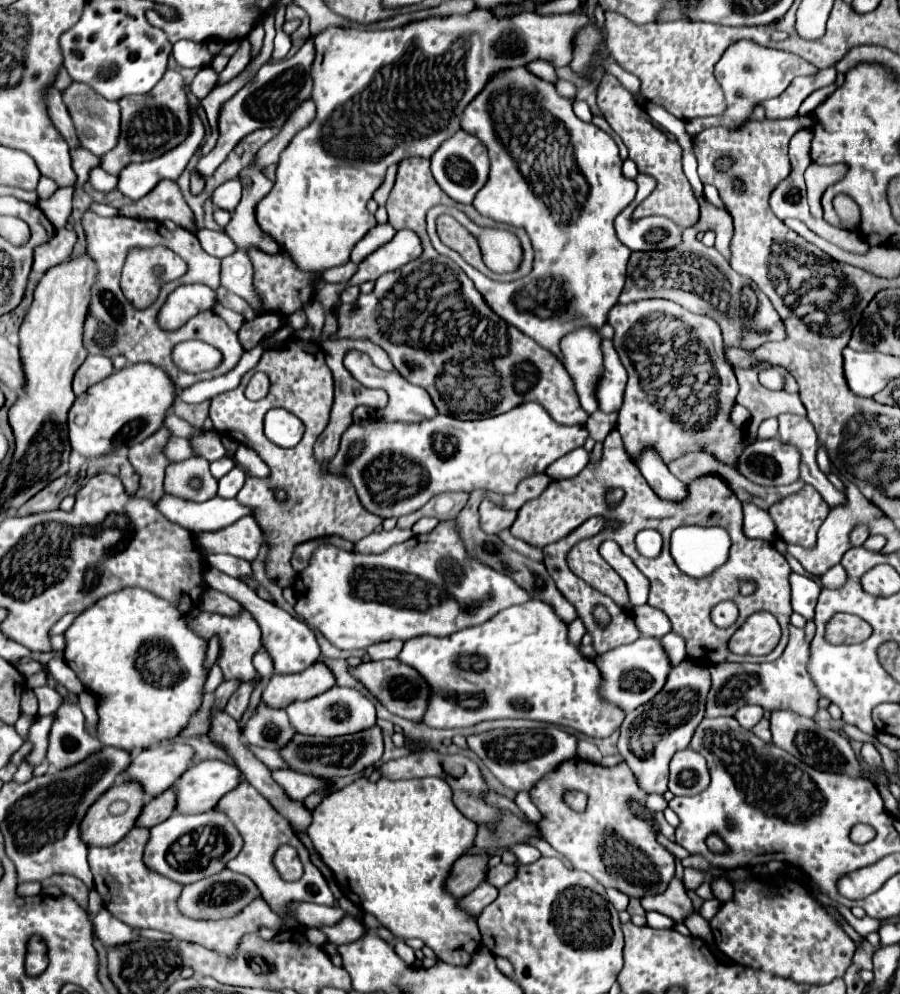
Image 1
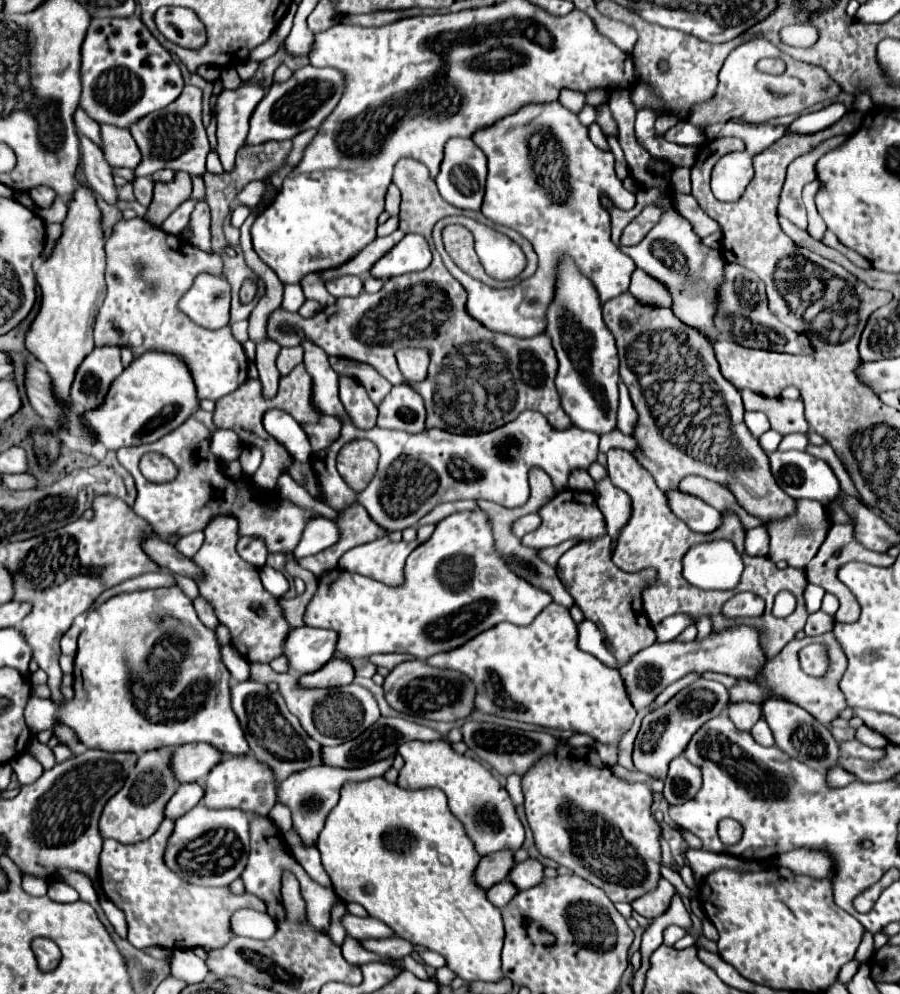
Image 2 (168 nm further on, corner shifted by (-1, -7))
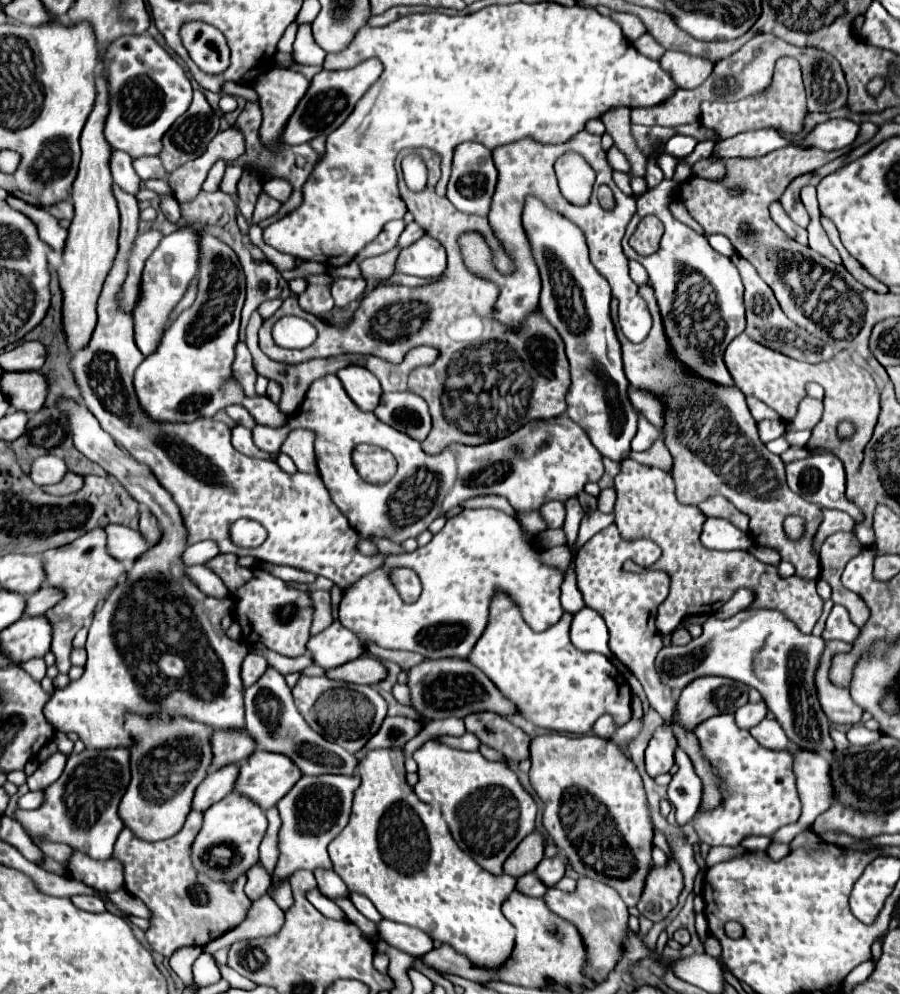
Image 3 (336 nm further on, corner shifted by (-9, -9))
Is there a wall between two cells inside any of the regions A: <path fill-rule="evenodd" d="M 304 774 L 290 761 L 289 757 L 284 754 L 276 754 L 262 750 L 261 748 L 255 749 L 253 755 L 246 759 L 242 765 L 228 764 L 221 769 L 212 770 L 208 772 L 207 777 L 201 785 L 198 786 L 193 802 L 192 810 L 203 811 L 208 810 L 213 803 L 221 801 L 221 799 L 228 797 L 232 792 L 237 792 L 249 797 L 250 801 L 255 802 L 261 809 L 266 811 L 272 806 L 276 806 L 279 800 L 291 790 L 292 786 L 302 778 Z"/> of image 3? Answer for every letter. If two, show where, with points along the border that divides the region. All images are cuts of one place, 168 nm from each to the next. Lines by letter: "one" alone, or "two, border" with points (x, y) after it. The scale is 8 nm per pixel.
A: two, border (240, 765), (236, 781), (233, 784), (234, 790)

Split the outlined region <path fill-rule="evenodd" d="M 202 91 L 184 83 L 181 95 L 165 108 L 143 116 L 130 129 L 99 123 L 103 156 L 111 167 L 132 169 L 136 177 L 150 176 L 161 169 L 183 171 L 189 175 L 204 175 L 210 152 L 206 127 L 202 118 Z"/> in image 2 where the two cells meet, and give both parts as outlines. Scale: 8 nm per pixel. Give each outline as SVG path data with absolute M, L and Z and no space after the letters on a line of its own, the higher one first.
M184 83L181 95L165 108L150 112L130 127L131 135L135 139L141 160L138 166L132 168L136 177L150 176L161 169L174 172L183 171L189 175L204 175L206 173L206 159L210 152L206 127L202 118L202 91L197 86Z
M99 123L103 156L111 167L132 169L141 160L141 151L131 135L130 129L123 129L115 125Z

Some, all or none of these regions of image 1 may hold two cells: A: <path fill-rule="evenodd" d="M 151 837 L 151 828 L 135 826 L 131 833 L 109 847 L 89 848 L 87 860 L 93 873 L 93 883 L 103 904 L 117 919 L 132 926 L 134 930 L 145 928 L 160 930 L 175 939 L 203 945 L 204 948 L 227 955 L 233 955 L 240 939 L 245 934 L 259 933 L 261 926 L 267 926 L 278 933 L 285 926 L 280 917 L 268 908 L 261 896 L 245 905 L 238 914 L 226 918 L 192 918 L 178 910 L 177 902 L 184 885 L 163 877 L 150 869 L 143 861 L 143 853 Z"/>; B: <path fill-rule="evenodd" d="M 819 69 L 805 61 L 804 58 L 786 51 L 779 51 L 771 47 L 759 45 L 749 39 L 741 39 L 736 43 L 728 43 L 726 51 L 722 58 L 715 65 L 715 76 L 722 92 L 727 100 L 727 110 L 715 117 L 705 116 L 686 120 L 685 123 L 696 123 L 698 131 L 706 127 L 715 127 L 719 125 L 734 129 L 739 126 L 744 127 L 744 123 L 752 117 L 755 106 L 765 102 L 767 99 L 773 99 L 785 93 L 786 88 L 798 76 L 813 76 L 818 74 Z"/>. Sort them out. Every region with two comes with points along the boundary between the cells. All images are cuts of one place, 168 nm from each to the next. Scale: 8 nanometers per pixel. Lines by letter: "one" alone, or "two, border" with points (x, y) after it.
A: one
B: one

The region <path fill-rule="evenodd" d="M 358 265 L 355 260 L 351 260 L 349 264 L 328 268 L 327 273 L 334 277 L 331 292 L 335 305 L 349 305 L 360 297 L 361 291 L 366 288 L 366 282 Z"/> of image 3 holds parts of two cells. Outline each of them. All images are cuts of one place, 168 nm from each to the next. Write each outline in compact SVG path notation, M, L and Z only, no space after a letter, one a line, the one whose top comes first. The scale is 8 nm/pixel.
M351 260L349 264L345 264L343 266L337 268L328 268L327 273L332 275L332 277L343 277L343 278L363 278L363 274L361 274L361 268L358 266L359 264L355 262L355 260Z
M334 278L332 283L331 292L334 298L334 303L337 306L349 305L357 297L360 297L362 290L366 288L364 278Z

